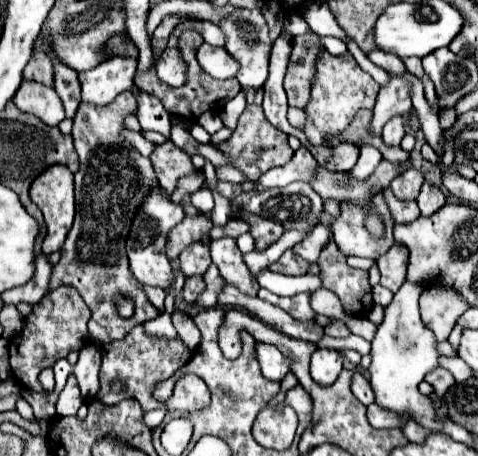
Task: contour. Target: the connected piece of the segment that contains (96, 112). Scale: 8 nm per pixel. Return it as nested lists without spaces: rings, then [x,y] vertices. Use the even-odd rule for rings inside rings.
[[[131,91],[121,93],[113,103],[105,107],[93,107],[81,103],[73,119],[73,139],[75,151],[79,155],[81,167],[75,173],[75,223],[61,249],[61,261],[53,267],[51,289],[59,285],[71,285],[79,291],[83,301],[91,309],[89,319],[89,341],[95,345],[105,345],[127,335],[127,331],[145,319],[153,319],[159,311],[147,301],[141,285],[129,271],[125,239],[133,213],[143,201],[147,187],[157,181],[151,161],[141,157],[137,151],[129,149],[121,139],[123,119],[137,111],[137,101]],[[115,295],[125,295],[135,303],[133,319],[121,319],[115,307]]]

